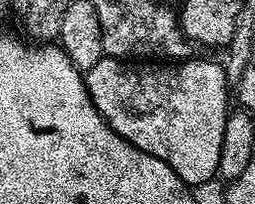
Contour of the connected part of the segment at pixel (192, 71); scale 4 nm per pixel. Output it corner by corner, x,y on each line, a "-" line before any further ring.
105,55
97,63
93,63
91,69
86,70
85,80
87,83
87,90
93,99
93,103
97,107
97,111
103,116
103,120
109,123
109,127
113,127
113,131
117,131
117,135
121,135
133,147
137,147
141,151
145,151
149,155
161,159
169,167
173,167
173,171
183,182
185,182
185,184
187,184
188,187
194,187
197,184
205,183
207,180
214,178
216,174
218,174
222,140
225,134
226,119
229,114
229,107
227,107
227,92
229,92
227,70
222,64
220,64
220,62
218,65
215,61
206,61
205,58
195,55
179,64
132,63
127,59
108,57

